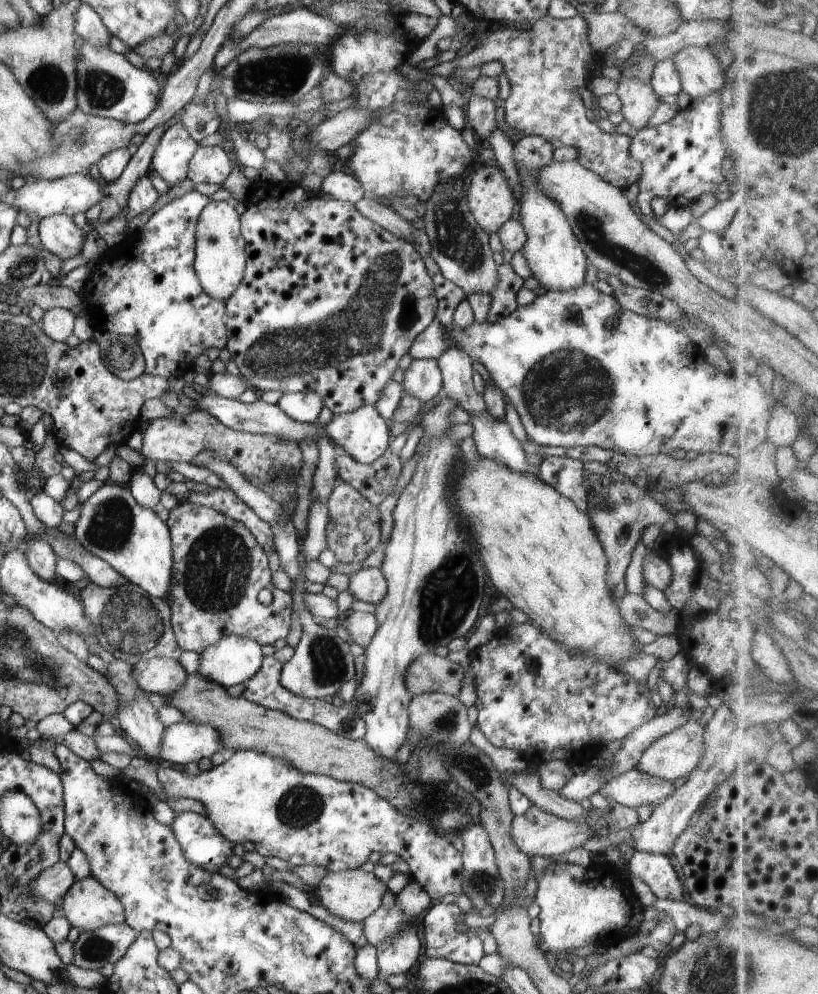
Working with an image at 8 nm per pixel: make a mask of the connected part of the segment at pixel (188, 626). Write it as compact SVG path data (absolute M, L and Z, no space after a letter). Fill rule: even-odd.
M190 502L178 503L178 506L169 512L170 518L165 524L172 538L174 586L170 592L170 600L166 602L170 606L171 628L180 649L183 652L202 654L208 646L231 635L250 638L262 647L286 638L293 622L292 596L289 592L278 590L272 584L273 572L269 566L268 556L262 550L262 546L258 545L250 530L244 524L236 522L214 508ZM262 589L270 590L274 596L268 606L258 601L258 594Z

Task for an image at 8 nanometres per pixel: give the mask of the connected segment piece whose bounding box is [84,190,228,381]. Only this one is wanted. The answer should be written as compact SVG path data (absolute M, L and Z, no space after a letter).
M197 191L188 192L182 198L167 204L146 222L135 238L125 247L115 249L105 255L93 267L91 277L92 290L86 294L84 304L92 314L90 323L94 330L126 335L137 341L145 360L144 374L169 378L181 378L194 370L194 359L206 354L210 348L222 350L227 344L225 322L225 302L211 298L202 289L194 270L195 243L198 216L211 199Z

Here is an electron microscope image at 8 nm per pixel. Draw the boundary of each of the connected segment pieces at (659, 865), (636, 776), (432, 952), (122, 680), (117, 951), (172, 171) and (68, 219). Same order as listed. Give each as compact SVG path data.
M635 850L628 863L631 878L640 878L658 899L686 900L682 881L679 879L670 855Z
M634 768L613 776L602 786L599 793L606 796L612 804L618 802L635 809L648 805L655 809L671 797L675 789L673 782L641 773Z
M434 903L422 918L424 928L424 954L431 958L442 958L454 964L478 965L485 956L483 940L473 934L462 934L456 930L461 914L455 904Z
M119 659L107 664L104 678L114 686L116 694L118 694L118 714L116 714L116 717L120 721L122 730L130 739L131 744L142 748L140 753L142 757L147 760L158 759L160 744L162 744L162 736L164 736L166 727L162 725L157 716L158 709L149 701L147 697L148 692L145 692L144 688L136 682L136 678L134 678L134 664Z
M124 922L81 932L78 940L73 943L72 964L94 971L102 970L108 962L114 965L126 954L136 936L138 931Z
M176 122L158 140L150 170L173 187L187 178L190 160L198 148L199 143Z
M54 214L40 219L38 234L42 247L62 261L75 258L83 251L83 232L72 216Z

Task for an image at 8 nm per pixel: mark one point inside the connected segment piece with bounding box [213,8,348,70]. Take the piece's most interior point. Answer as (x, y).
(301, 26)

